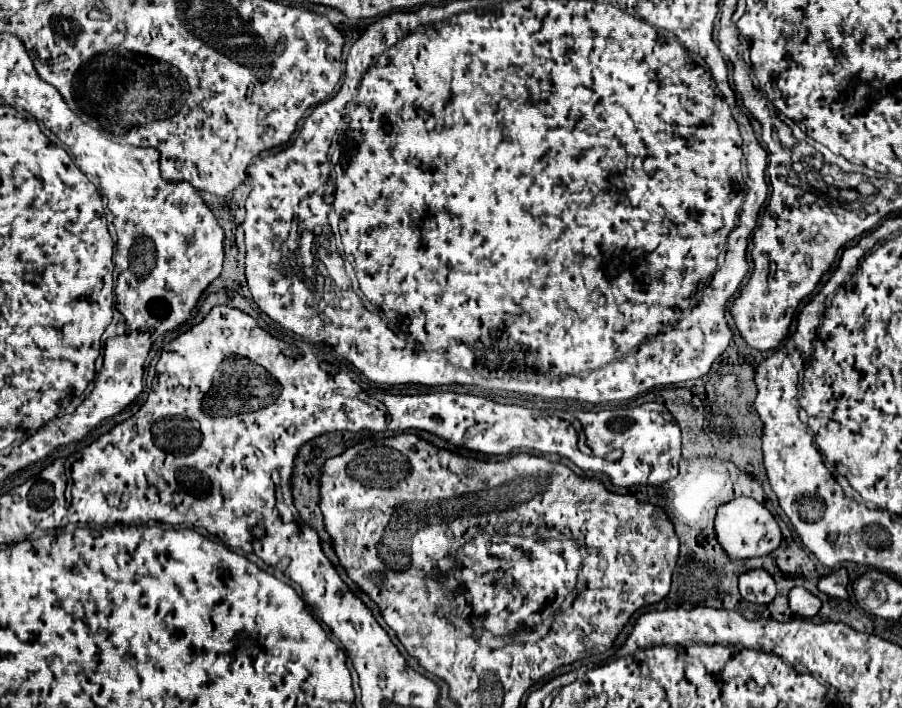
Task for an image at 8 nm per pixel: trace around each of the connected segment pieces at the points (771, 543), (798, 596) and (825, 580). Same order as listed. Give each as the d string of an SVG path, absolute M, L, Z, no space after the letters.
M736 498L734 502L720 506L718 514L716 514L716 534L718 534L718 542L722 544L722 548L726 550L726 554L732 560L766 556L772 550L776 550L782 540L782 532L778 528L778 522L754 498Z
M792 588L790 590L790 610L796 616L812 618L818 614L820 606L822 606L822 600L818 596L814 596L812 592L808 592L806 588Z
M840 568L840 570L834 570L832 574L826 574L818 580L818 588L820 592L828 594L828 596L834 596L834 598L848 598L848 572L846 568Z

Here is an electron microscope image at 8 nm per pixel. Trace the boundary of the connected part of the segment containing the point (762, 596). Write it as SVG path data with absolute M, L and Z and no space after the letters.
M762 568L748 570L740 574L740 596L754 604L768 604L776 596L776 582Z

